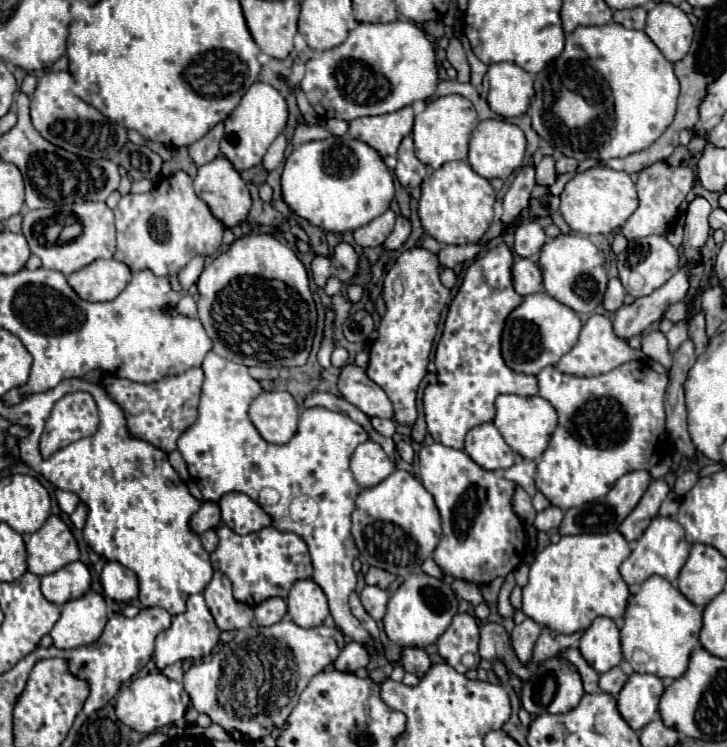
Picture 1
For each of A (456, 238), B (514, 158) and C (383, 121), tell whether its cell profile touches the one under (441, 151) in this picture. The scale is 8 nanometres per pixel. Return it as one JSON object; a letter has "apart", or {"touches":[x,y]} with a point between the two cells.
{"A":{"touches":[449,161]},"B":{"touches":[469,140]},"C":{"touches":[413,122]}}

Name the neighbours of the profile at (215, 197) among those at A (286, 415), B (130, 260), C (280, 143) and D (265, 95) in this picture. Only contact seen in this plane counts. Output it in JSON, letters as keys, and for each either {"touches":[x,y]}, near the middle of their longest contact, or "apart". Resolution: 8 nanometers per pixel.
{"A":"apart","B":{"touches":[207,205]},"C":"apart","D":{"touches":[230,162]}}

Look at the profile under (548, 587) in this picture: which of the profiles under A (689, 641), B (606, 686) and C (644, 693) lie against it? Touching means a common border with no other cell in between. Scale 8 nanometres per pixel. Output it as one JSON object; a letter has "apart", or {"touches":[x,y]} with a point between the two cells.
{"A":{"touches":[625,608]},"B":"apart","C":"apart"}

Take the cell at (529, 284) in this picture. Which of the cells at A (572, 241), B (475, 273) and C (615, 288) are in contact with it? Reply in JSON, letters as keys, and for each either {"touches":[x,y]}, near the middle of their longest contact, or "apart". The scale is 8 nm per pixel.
{"A":{"touches":[541,273]},"B":{"touches":[511,280]},"C":"apart"}

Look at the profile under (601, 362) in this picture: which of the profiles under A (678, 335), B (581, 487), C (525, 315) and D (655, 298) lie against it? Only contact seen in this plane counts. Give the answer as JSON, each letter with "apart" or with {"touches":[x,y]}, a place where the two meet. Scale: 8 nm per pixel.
{"A":"apart","B":{"touches":[596,375]},"C":{"touches":[573,344]},"D":{"touches":[615,333]}}

